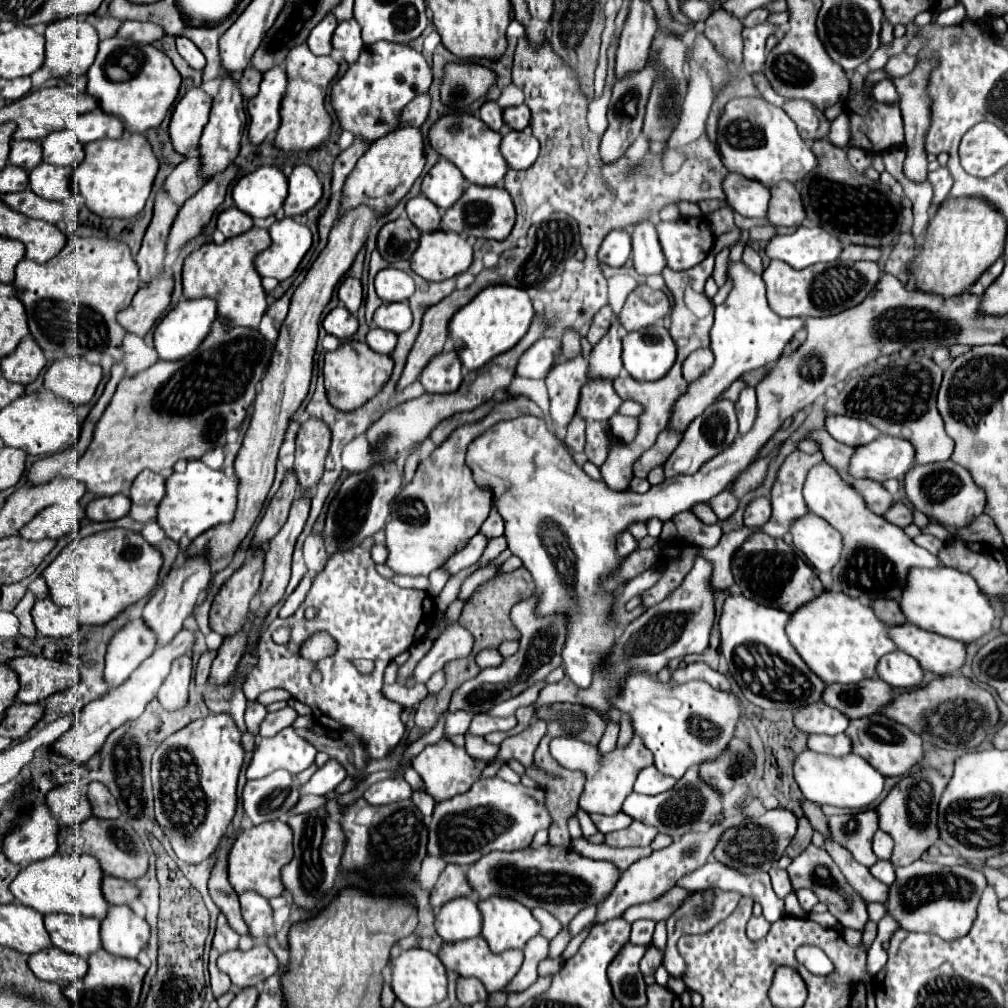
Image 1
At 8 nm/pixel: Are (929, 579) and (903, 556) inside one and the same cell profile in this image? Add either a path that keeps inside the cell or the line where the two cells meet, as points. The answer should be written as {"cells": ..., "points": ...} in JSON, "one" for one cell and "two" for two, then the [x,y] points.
{"cells":"two","points":[[898,601],[900,601],[903,586],[905,585],[907,574],[909,573],[909,570],[911,568],[923,567],[931,569],[936,568],[940,563]]}

